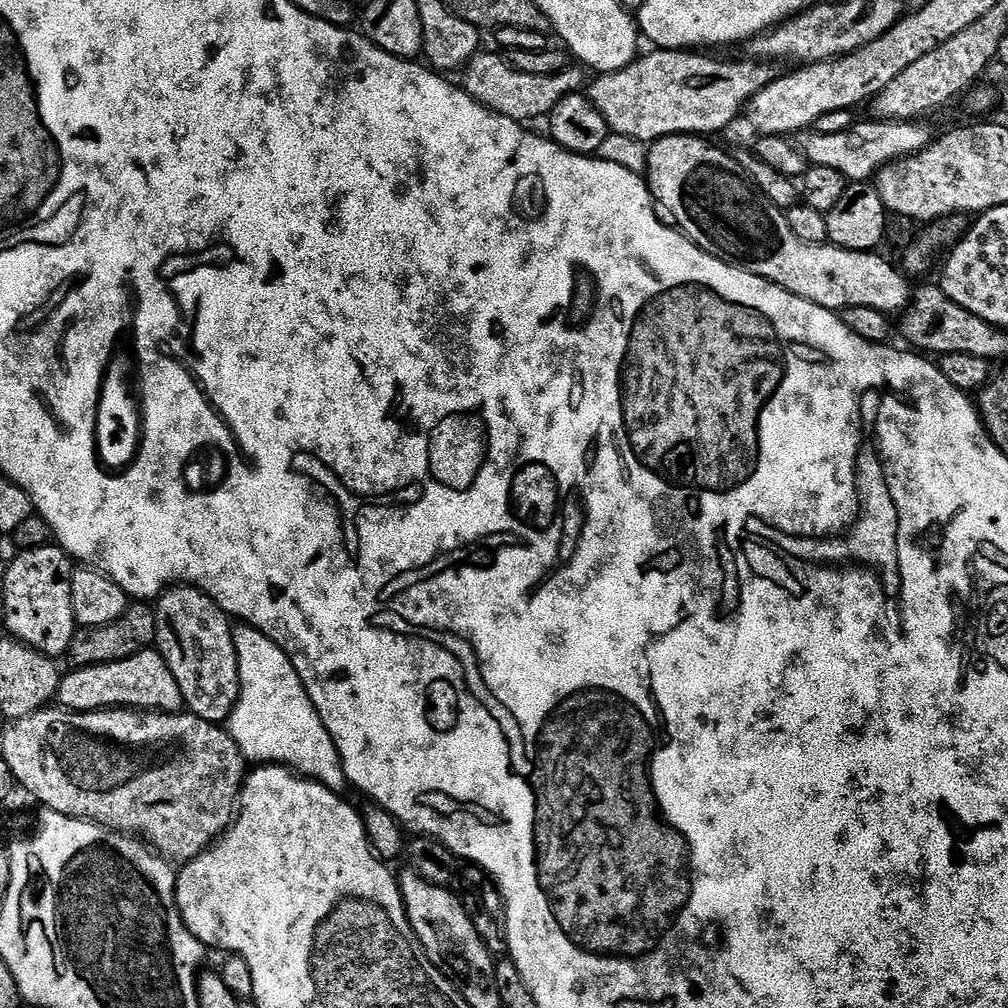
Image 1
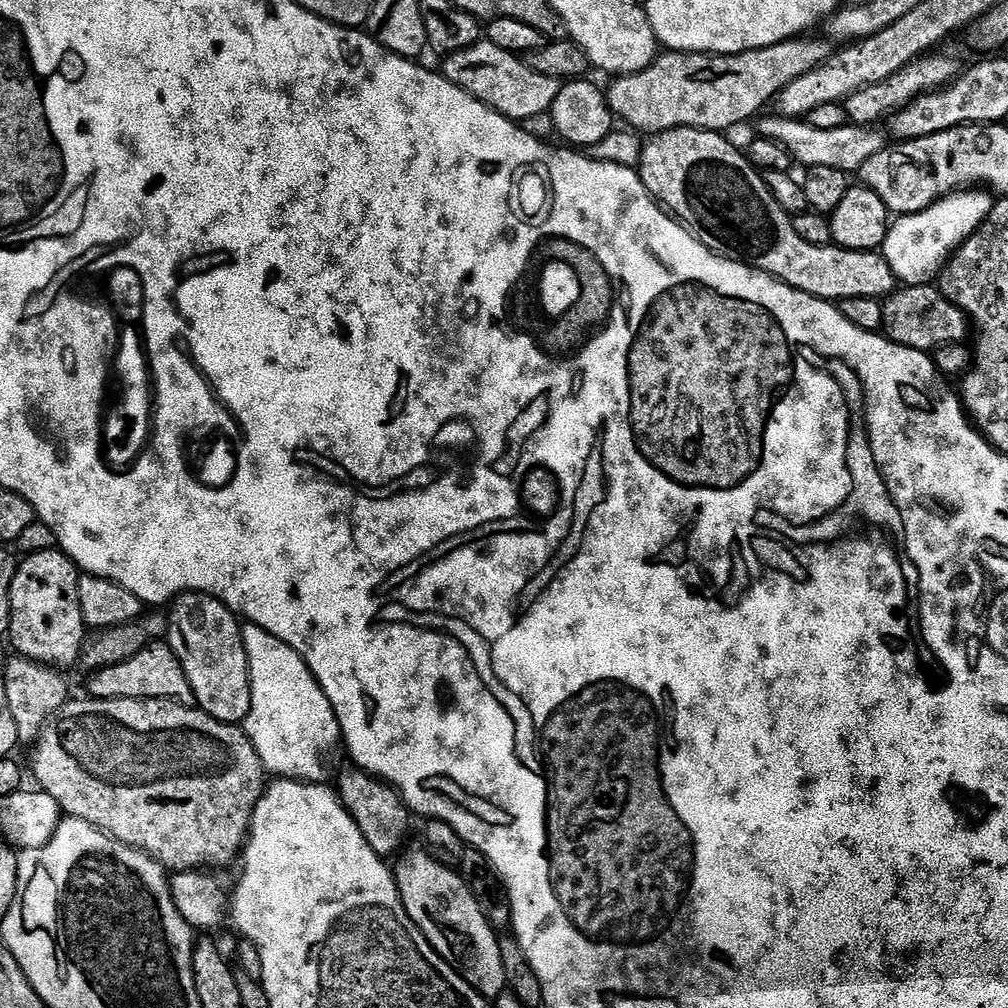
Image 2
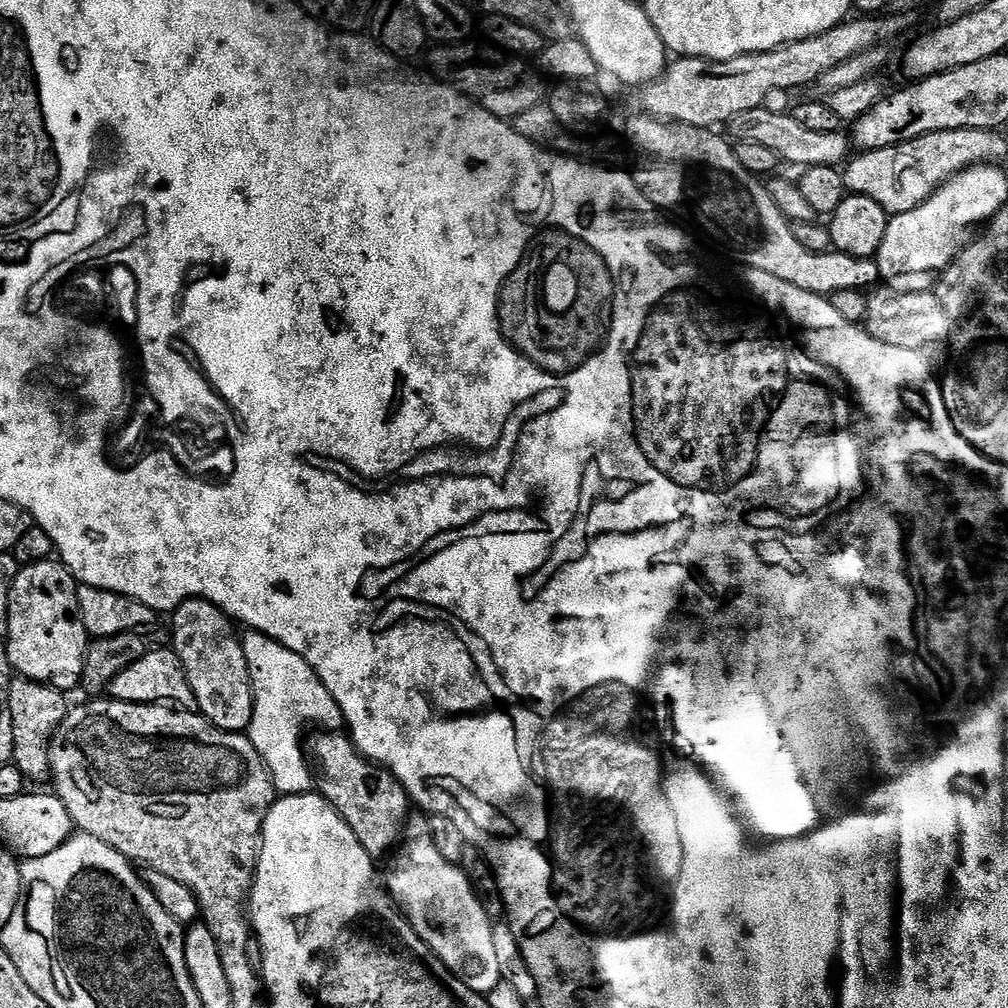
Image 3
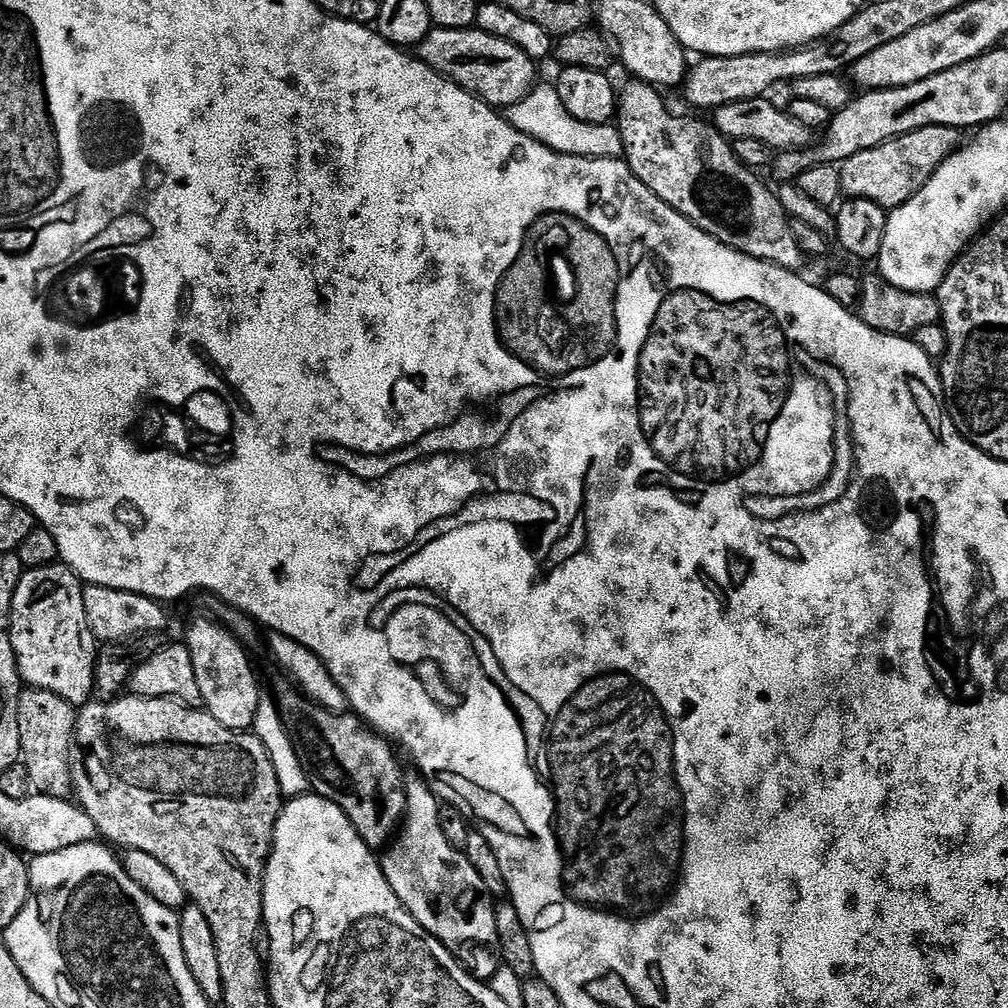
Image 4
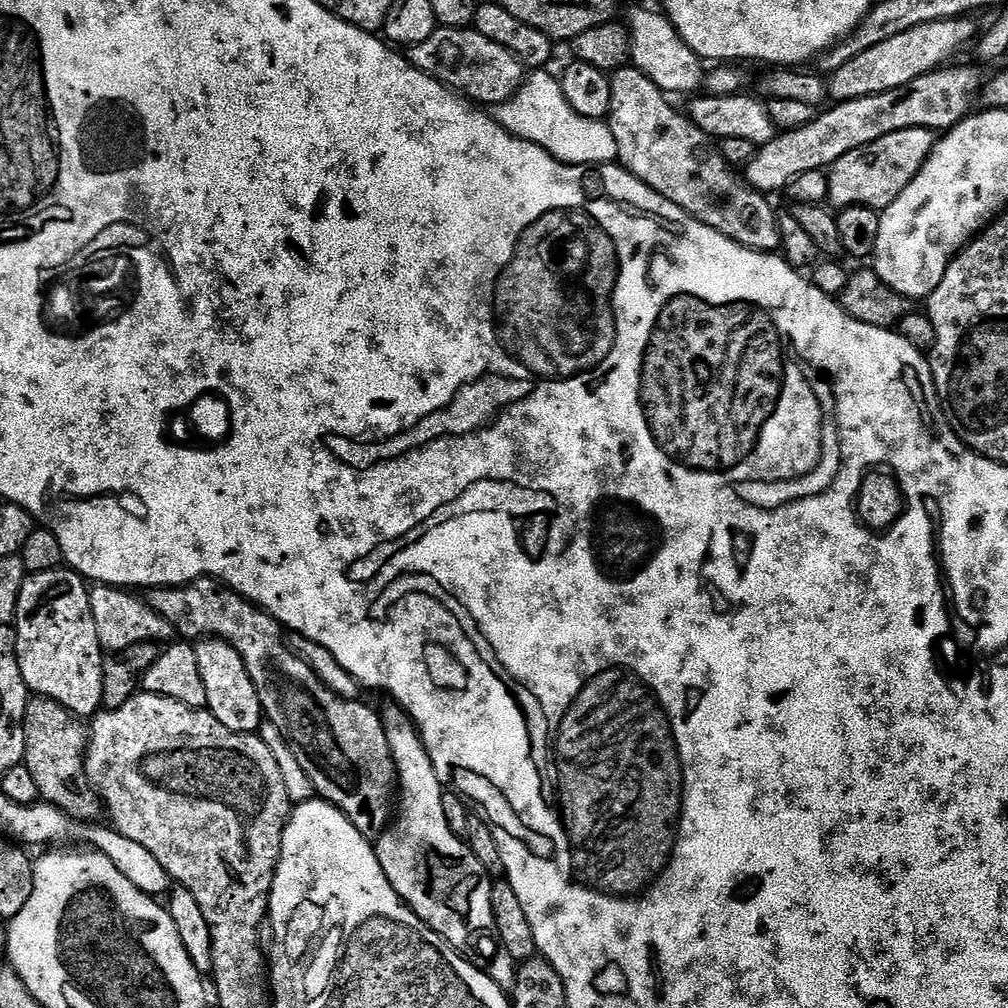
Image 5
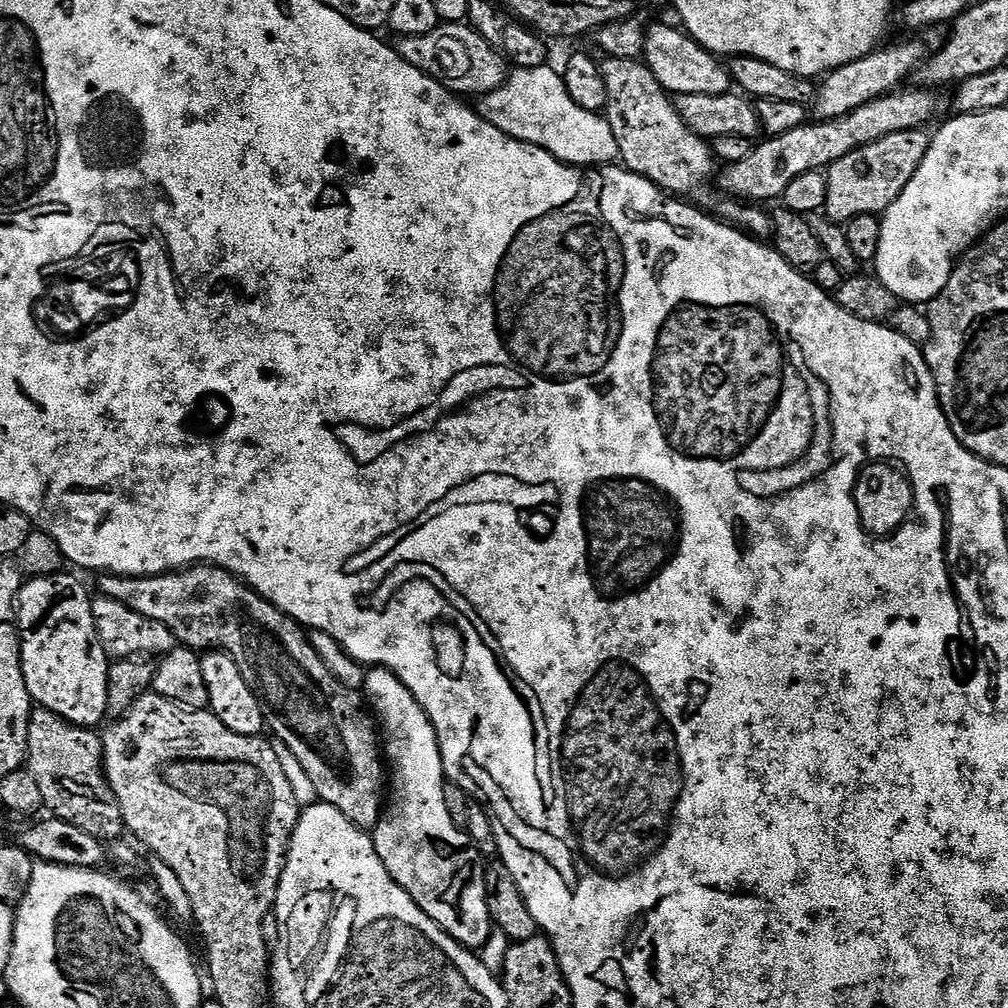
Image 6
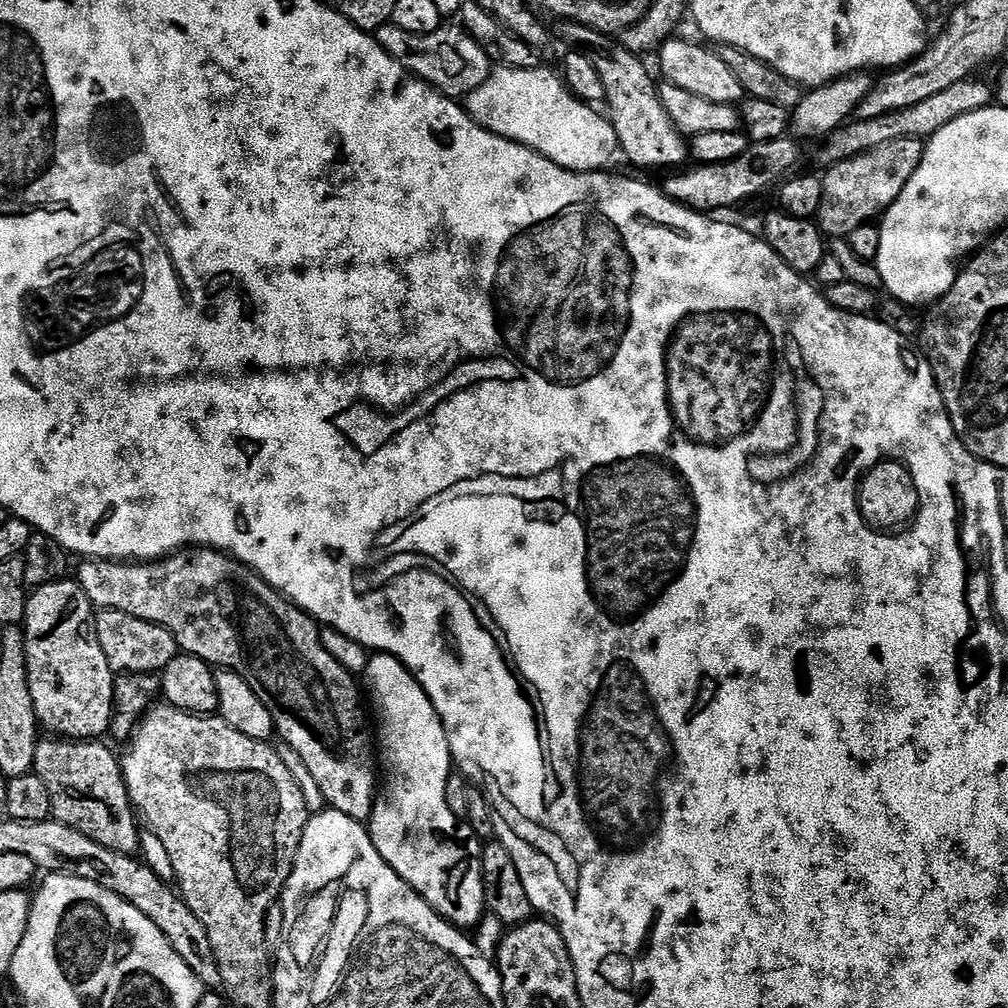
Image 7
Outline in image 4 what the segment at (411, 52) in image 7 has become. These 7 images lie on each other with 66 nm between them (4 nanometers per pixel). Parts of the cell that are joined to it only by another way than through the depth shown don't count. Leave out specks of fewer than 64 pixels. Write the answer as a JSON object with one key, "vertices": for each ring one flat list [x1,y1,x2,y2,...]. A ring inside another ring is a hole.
{"vertices":[[475,26,462,30,433,27,428,37,418,46,418,59,439,76,464,88,472,96,485,100,497,110,507,110,522,102,538,83,537,61,522,54,518,46,502,38,494,38]]}

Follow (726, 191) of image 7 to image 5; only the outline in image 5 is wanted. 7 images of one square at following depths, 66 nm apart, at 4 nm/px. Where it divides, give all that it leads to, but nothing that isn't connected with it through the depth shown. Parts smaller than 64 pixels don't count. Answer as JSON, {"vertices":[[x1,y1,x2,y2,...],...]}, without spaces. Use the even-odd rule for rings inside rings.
{"vertices":[[945,66,936,69,935,72,927,72,922,78,918,78,914,82,910,82,906,86,902,86,898,90,886,90,882,94,874,94,873,96,867,96,866,98,854,98,853,100,842,100,833,103,832,109,829,112,821,111,814,122,810,122,810,126,802,126,798,130,793,132,783,132,778,134,775,139,770,142,766,142,757,151,756,157,747,164,743,169,742,175,748,184,754,190,765,194,773,194,772,192,783,193,790,186,790,182,795,182,799,176,802,174,810,174,810,170,818,170,823,172,825,170,831,169,834,162,838,162,838,158,842,158,842,154,850,154,850,150,858,150,862,146,870,146,870,142,878,142,878,138,886,138,886,134,894,134,898,130,910,130,911,128,931,128,933,130,947,130,953,128,956,124,960,124,965,120,966,117,973,115,974,109,978,104,978,97,982,92,982,84,980,88,980,72,976,68,952,68,956,66]]}

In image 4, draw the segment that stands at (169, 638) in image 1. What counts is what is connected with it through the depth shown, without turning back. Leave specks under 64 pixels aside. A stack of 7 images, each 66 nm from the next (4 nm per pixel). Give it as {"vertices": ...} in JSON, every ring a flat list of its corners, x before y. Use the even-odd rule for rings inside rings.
{"vertices":[[212,618,194,621,182,640,190,654,190,662,194,664,194,678,198,680,198,690,204,699,203,707,230,730,251,729,262,694,259,694,252,660,240,645,243,643]]}

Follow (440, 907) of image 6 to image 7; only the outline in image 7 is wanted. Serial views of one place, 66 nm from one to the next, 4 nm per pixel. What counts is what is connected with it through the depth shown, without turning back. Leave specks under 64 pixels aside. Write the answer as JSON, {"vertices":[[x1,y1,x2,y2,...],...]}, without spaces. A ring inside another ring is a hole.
{"vertices":[[390,654,369,655,362,684,374,713,378,764,382,769,376,804,366,824,368,835,384,861,442,919,461,930,475,929,486,911,482,882,484,844,470,823,461,822,447,805,446,784,454,773,454,765,442,718,438,718,438,710,434,710,412,671]]}

